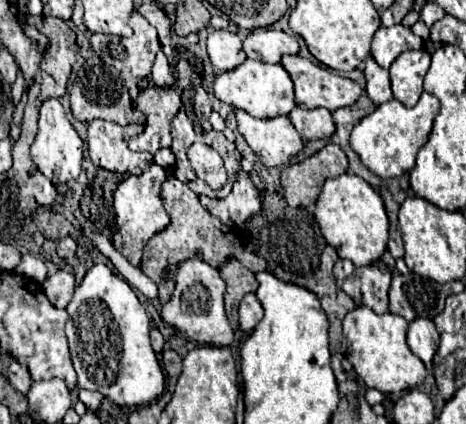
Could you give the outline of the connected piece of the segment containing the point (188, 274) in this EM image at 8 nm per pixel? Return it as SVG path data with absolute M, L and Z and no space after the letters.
M186 259L174 265L166 267L168 277L174 281L174 297L168 301L168 305L162 307L162 319L184 331L190 339L198 343L208 343L216 347L228 347L234 341L234 331L228 323L228 317L224 313L224 279L220 277L220 271L210 267L202 259Z

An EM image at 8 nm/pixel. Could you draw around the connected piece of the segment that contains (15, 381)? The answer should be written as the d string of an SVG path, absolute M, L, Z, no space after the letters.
M12 361L10 363L10 367L8 367L8 381L10 381L10 385L16 389L16 391L20 391L20 393L28 393L28 389L30 389L30 385L32 385L32 377L30 377L30 373L28 373L28 369L24 367L24 365L20 365L18 361Z

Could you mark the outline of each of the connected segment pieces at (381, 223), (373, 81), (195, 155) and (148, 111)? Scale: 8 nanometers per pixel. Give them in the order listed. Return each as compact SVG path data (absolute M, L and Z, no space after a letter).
M344 173L340 177L328 179L316 201L314 217L320 225L320 233L324 235L326 243L332 245L342 259L350 259L356 267L372 265L386 251L388 217L384 201L364 179L356 175Z
M374 57L366 59L366 91L368 97L372 99L374 105L382 105L386 101L392 99L392 89L390 89L390 77L388 77L388 69L380 67Z
M196 143L188 149L188 159L194 173L212 189L222 189L226 185L226 169L222 157L212 147Z
M178 61L178 81L172 87L150 85L134 101L134 107L140 109L146 117L146 129L140 137L130 141L130 149L156 153L160 147L170 147L170 123L180 109L180 95L190 85L192 67L188 61Z

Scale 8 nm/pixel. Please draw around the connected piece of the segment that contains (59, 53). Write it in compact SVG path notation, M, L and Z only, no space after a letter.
M44 15L36 23L38 31L44 33L50 41L42 61L40 61L40 79L42 79L42 93L40 99L48 97L62 97L66 93L66 83L76 61L76 33L70 25L58 17Z

